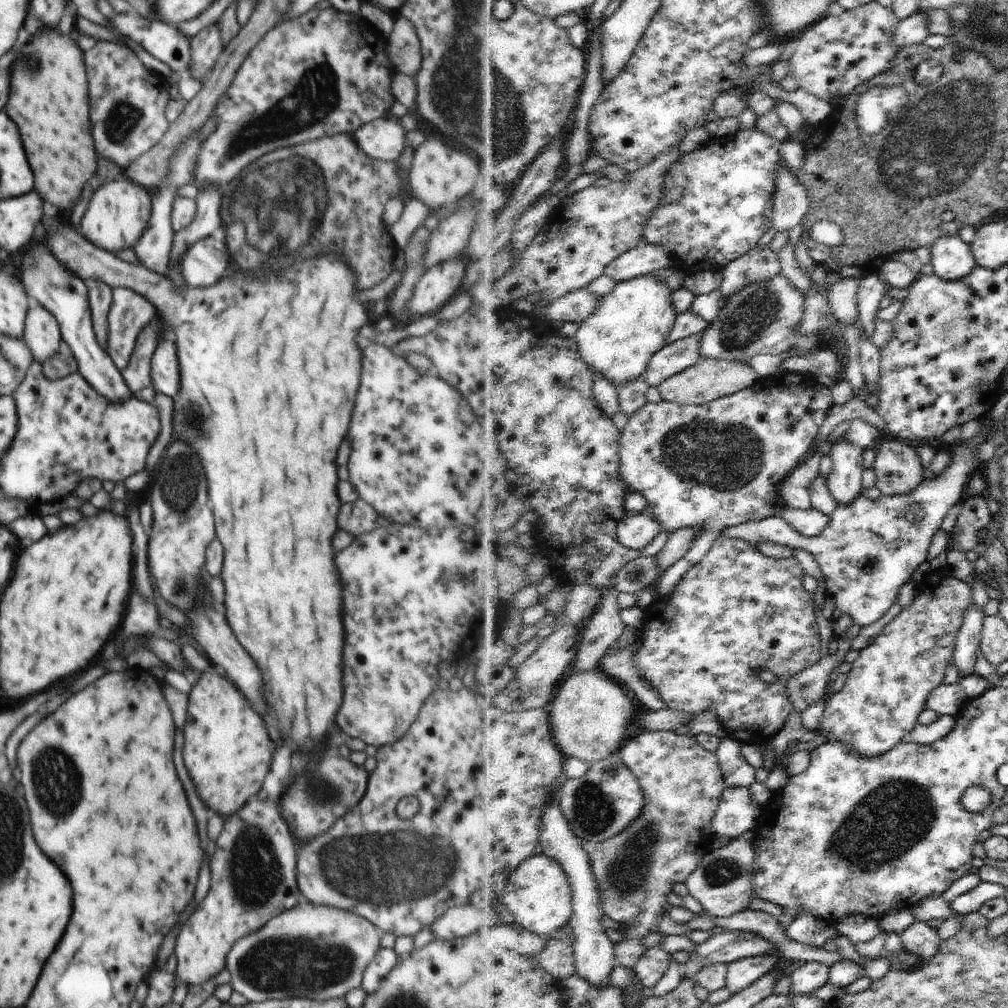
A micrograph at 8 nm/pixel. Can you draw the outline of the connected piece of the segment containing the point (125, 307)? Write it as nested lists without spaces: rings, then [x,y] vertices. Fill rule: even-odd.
[[[126,287],[112,289],[108,312],[108,356],[118,370],[125,369],[133,357],[138,334],[157,318],[158,310],[138,292]]]

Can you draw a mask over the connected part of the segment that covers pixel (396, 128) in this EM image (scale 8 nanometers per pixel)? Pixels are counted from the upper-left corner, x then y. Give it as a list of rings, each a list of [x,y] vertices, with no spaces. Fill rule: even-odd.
[[[389,115],[374,122],[363,123],[352,132],[358,148],[370,158],[381,161],[396,161],[406,146],[406,134],[399,117]]]

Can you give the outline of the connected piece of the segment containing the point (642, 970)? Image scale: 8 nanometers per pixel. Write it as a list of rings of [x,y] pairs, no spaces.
[[[654,947],[641,958],[635,970],[648,991],[655,991],[660,981],[673,973],[674,958],[665,947]]]

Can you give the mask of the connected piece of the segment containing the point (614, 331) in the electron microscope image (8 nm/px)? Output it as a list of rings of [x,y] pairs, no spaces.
[[[642,275],[622,281],[602,298],[600,310],[583,322],[576,333],[582,356],[596,374],[606,374],[620,391],[645,376],[653,358],[668,346],[677,325],[674,293],[663,278]]]

